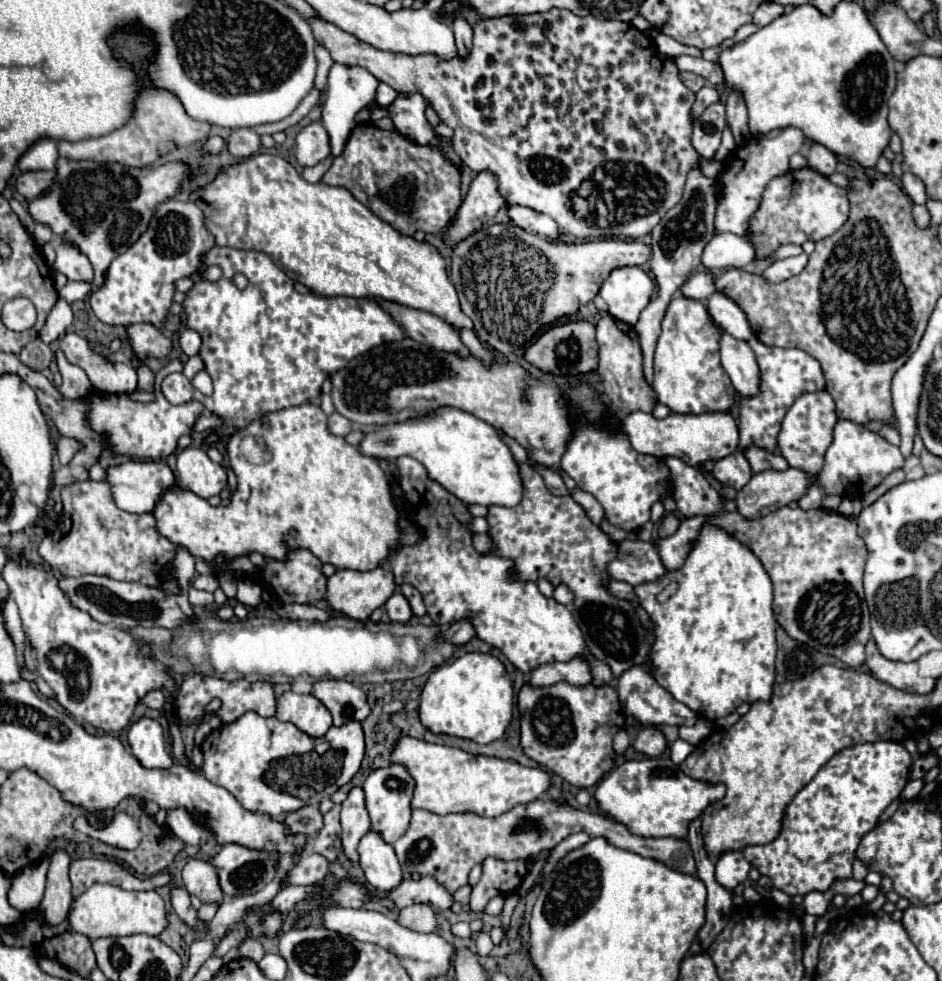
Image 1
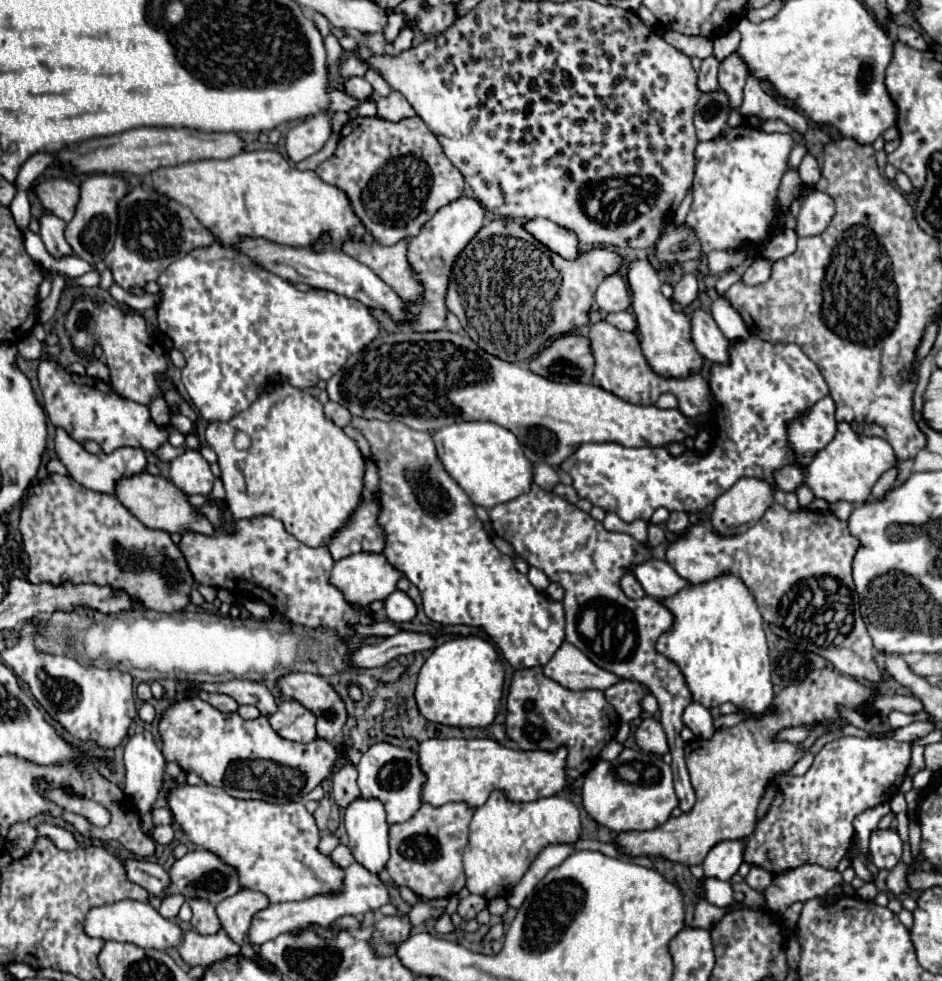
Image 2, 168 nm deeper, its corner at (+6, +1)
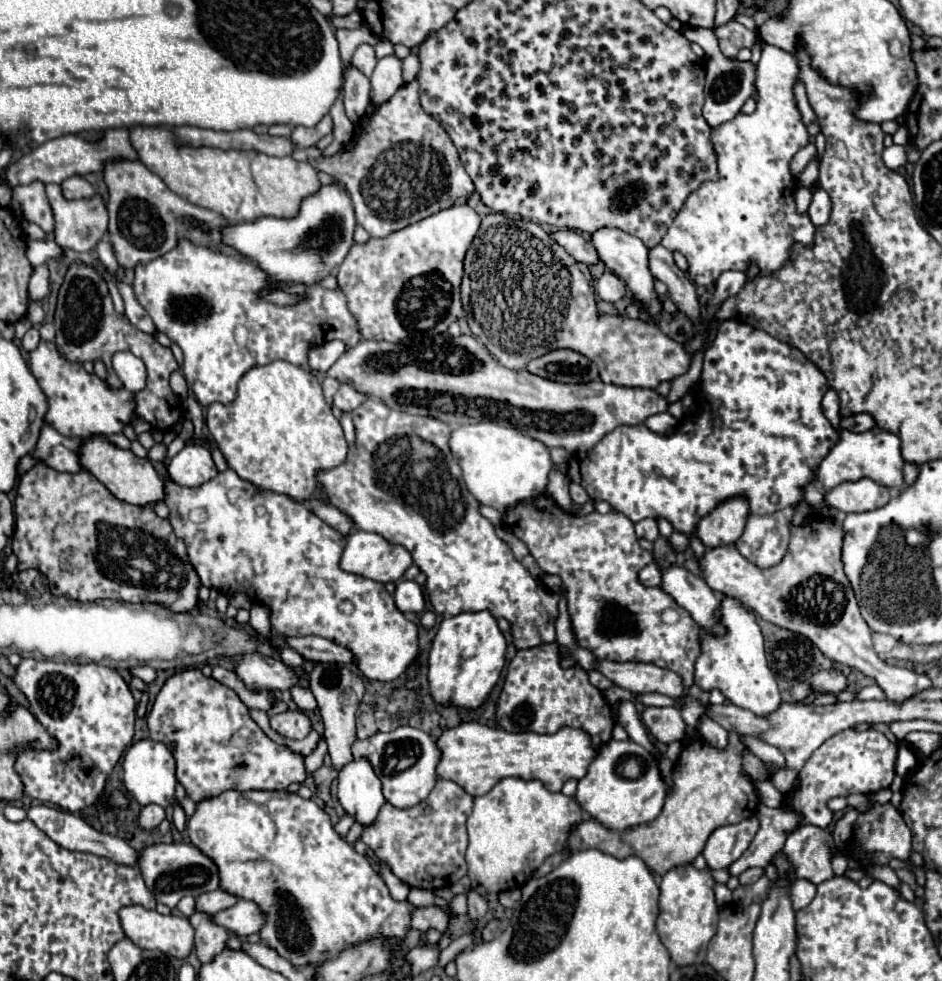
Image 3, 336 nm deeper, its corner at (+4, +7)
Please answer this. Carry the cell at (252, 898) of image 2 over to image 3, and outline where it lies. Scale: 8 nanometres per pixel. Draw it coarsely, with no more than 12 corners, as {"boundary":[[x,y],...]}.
{"boundary":[[224,890],[196,898],[196,912],[214,914],[236,904]]}

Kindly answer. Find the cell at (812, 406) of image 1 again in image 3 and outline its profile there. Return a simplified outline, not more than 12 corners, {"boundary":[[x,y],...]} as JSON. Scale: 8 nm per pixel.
{"boundary":[[834,390],[822,398],[822,412],[832,426],[840,424],[840,400]]}

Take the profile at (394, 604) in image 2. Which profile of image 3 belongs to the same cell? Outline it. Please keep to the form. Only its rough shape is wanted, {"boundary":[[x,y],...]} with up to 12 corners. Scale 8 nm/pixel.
{"boundary":[[396,584],[394,600],[402,612],[424,610],[422,586]]}

